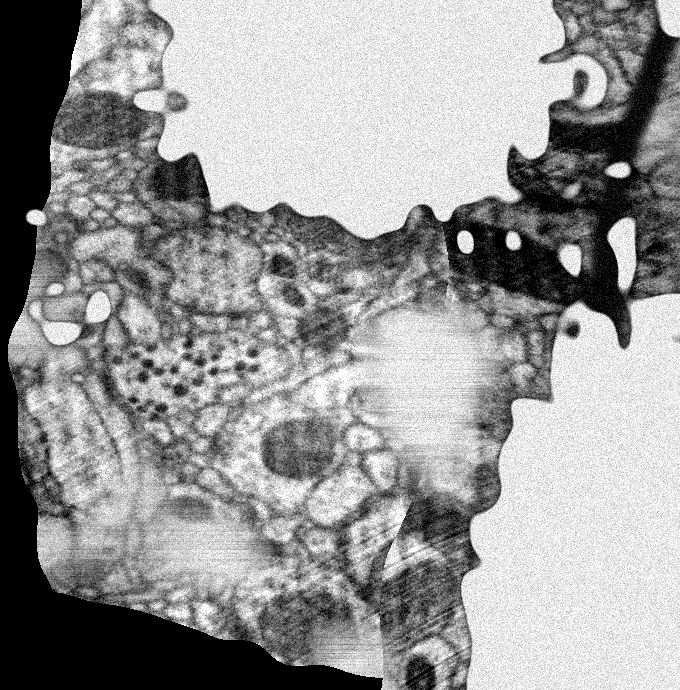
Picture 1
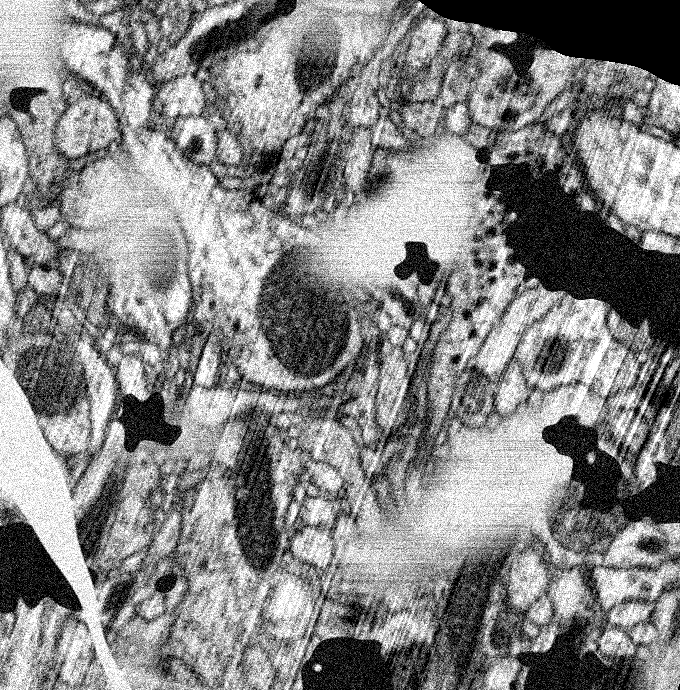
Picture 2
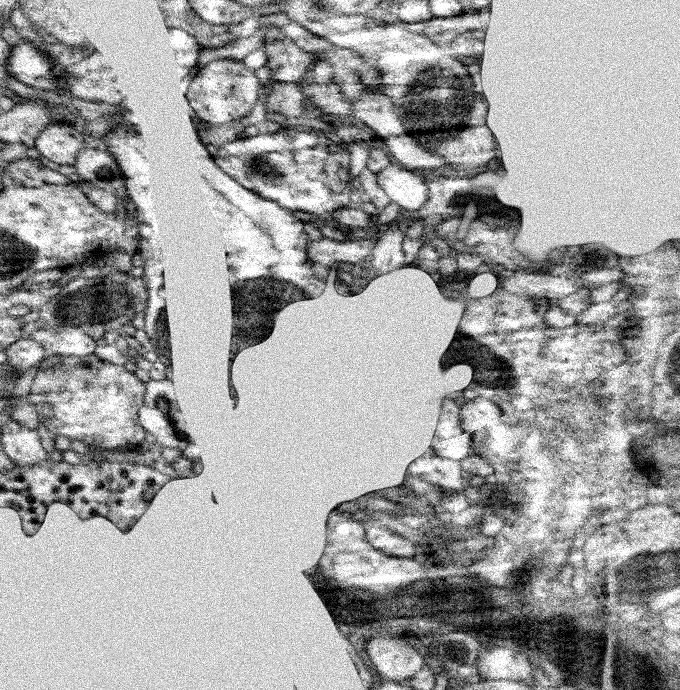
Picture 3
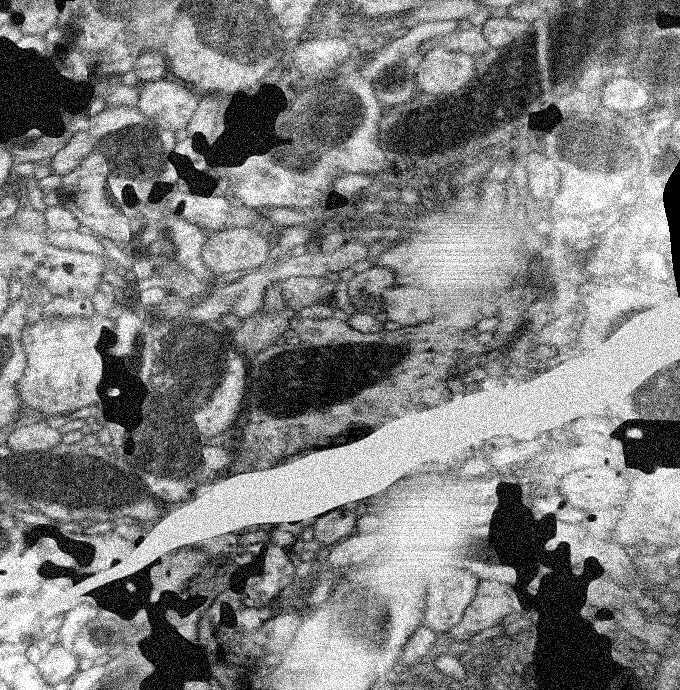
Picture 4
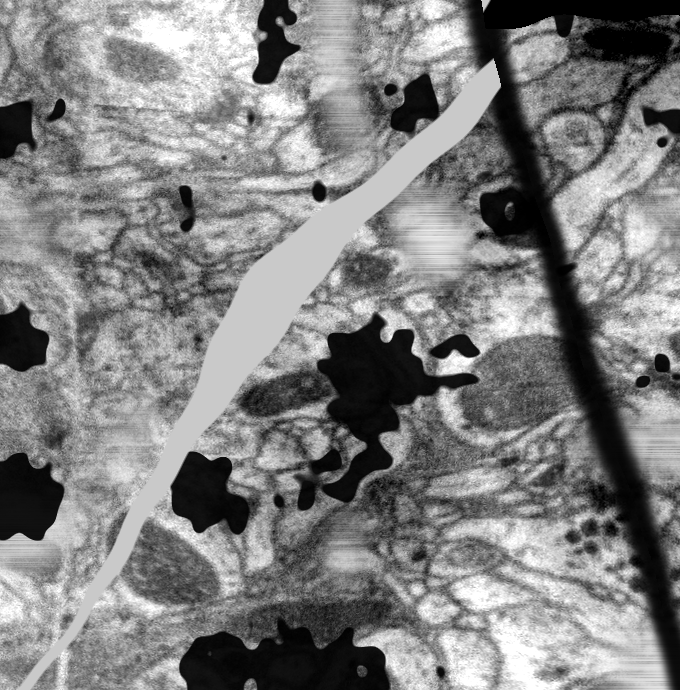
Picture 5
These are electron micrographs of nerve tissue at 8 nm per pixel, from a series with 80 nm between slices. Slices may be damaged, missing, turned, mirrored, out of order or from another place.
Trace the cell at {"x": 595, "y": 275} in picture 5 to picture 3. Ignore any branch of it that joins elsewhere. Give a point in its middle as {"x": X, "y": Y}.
{"x": 94, "y": 167}

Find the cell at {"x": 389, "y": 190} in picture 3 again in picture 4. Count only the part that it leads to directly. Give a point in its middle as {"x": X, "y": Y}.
{"x": 351, "y": 549}

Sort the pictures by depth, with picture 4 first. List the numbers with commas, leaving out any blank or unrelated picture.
4, 1, 3, 2, 5

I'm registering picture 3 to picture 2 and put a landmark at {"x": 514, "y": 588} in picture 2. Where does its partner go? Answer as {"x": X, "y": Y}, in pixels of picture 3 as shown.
{"x": 410, "y": 646}

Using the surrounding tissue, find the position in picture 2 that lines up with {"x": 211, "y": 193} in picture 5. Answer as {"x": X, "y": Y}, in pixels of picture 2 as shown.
{"x": 81, "y": 516}

